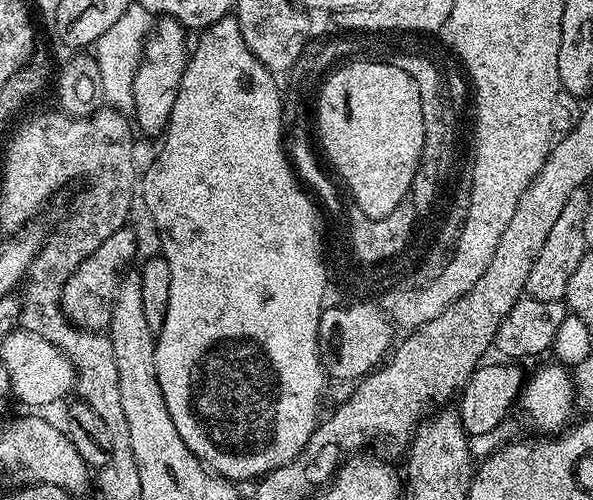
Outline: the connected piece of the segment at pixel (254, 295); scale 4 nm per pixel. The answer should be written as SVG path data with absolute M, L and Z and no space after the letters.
M229 16L218 20L207 30L199 35L200 38L195 39L194 45L191 47L188 55L188 63L182 72L182 80L178 84L178 96L174 96L174 109L170 111L170 120L165 126L162 135L164 143L160 146L160 151L156 154L156 159L148 166L148 171L143 171L142 181L139 183L138 190L142 195L144 194L144 206L148 209L148 214L152 217L152 222L156 225L156 230L160 233L160 246L162 249L162 256L170 264L170 304L166 308L166 320L164 327L156 334L156 375L158 376L158 384L162 388L162 396L166 400L166 408L170 412L170 420L174 420L174 428L178 428L178 436L182 436L182 440L186 444L186 448L190 448L190 452L194 452L194 456L203 462L208 467L213 475L221 478L231 480L233 483L241 484L247 478L251 480L259 480L268 473L269 470L277 470L286 464L290 464L290 460L294 460L294 456L298 456L298 452L302 452L302 448L306 448L306 444L310 440L310 436L315 432L320 414L320 397L324 394L324 382L326 383L326 371L324 365L320 362L320 341L318 340L318 324L320 323L320 311L325 305L324 293L328 290L328 266L320 258L317 253L318 241L317 231L314 227L314 220L312 218L312 206L304 201L304 195L297 193L297 187L293 182L292 175L290 175L284 160L288 156L286 148L284 148L284 136L286 140L286 130L284 134L284 125L286 119L283 116L284 98L280 94L280 86L276 83L277 75L268 70L266 64L262 64L258 60L250 48L247 47L244 41L242 32L239 30L239 24L235 17Z

